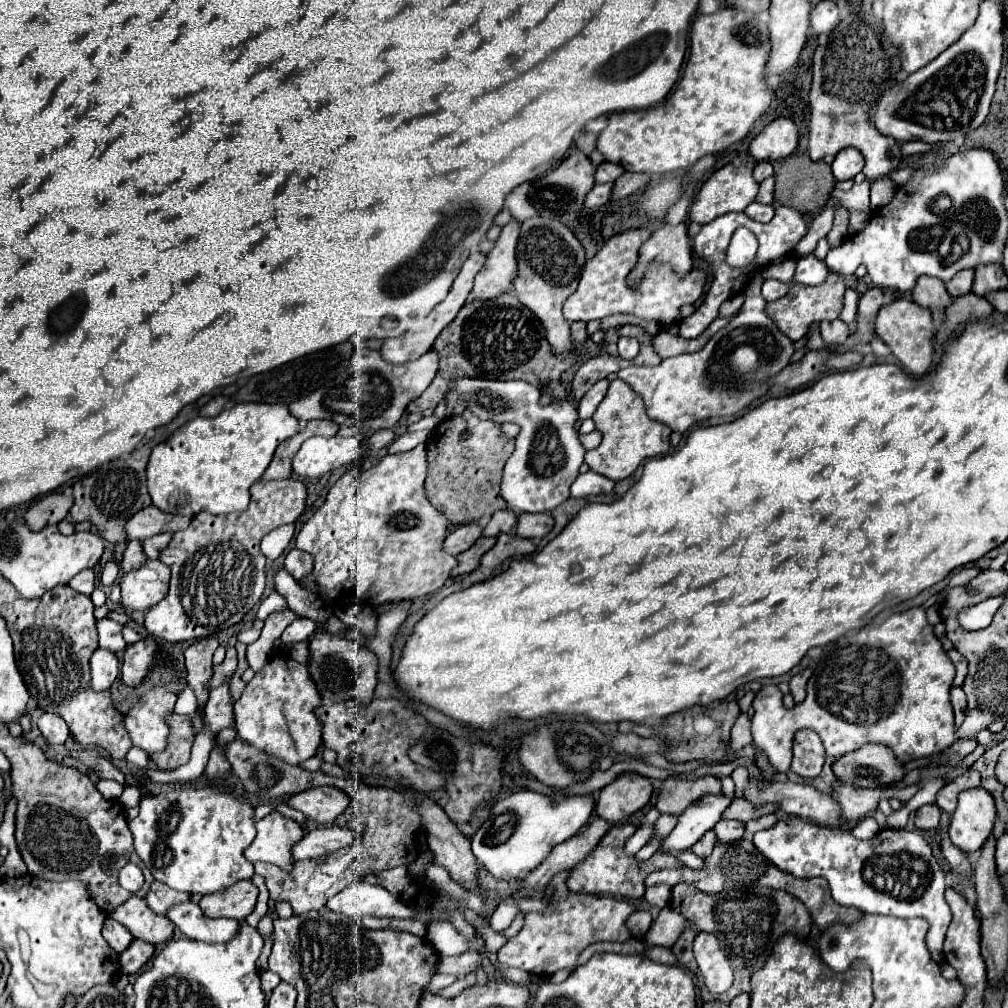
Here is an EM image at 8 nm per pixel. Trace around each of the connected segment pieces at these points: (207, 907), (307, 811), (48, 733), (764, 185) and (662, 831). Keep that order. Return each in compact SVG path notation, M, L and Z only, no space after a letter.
M243 880L223 892L203 896L199 906L207 918L233 918L241 922L253 912L257 894L259 892L253 886L253 882Z
M319 786L303 794L295 794L295 798L287 800L287 806L303 812L307 820L313 820L317 824L333 824L337 816L347 810L349 798L337 788Z
M51 712L41 714L41 718L37 720L37 726L49 744L65 744L69 736L69 728L63 722L63 718L59 718L59 714L51 714Z
M773 176L765 178L765 180L759 184L759 194L757 194L755 200L761 202L761 204L771 204L771 202L773 202Z
M659 816L659 820L655 822L655 832L651 836L651 840L659 840L659 838L665 838L673 828L675 828L675 822L677 818L671 818L671 816Z

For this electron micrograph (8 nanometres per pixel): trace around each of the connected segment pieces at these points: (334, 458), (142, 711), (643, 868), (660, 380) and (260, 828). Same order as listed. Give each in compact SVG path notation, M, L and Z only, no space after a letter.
M311 436L301 444L293 458L293 474L299 478L319 478L359 458L363 458L363 448L355 436Z
M153 686L123 714L123 724L133 746L143 748L147 756L167 748L167 736L171 732L167 718L173 714L175 700L177 696L167 686Z
M615 824L609 828L609 832L599 840L599 844L589 852L589 856L579 862L575 868L569 870L567 878L567 888L571 892L581 892L581 894L607 894L615 896L621 900L641 900L645 894L645 878L651 872L657 870L671 870L671 868L681 868L683 864L671 856L671 854L653 854L649 860L639 862L633 856L623 854L623 844L625 840L635 832L633 824Z
M753 282L753 286L745 290L745 304L739 314L729 326L719 330L703 350L667 358L659 366L629 366L619 370L617 376L643 398L651 420L667 424L673 432L683 434L693 424L715 414L739 414L767 394L769 378L791 364L795 346L793 340L779 332L773 320L767 318L761 284L763 282Z
M271 812L255 826L257 836L245 850L245 858L249 862L269 862L289 872L293 868L291 848L303 838L303 828L295 820L283 818L277 812Z

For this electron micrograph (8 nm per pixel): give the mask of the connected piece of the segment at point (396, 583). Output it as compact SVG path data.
M419 444L409 452L383 456L383 460L369 470L351 468L341 476L337 484L329 488L323 506L305 522L295 540L297 548L305 548L313 554L313 570L303 578L305 590L317 594L331 610L339 604L351 606L355 600L367 600L367 596L371 606L379 606L437 592L457 566L457 558L443 550L449 520L425 498L425 474L427 450L425 444Z

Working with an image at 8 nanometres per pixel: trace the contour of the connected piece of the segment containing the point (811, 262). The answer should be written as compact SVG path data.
M805 256L797 262L797 270L793 276L793 282L803 284L803 286L819 286L827 280L829 276L829 268L825 262L817 260L815 256Z

